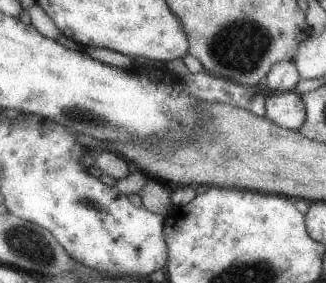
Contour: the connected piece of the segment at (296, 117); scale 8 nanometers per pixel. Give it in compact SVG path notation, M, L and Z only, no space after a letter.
M294 91L270 94L265 98L265 117L282 128L300 130L306 118L301 95Z

